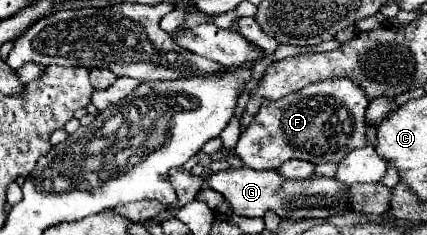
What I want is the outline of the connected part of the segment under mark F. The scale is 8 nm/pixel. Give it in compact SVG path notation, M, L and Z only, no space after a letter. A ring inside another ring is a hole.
M330 78L310 84L276 102L266 102L254 116L252 124L242 132L236 154L248 168L274 170L290 158L308 160L312 164L340 162L354 148L368 146L366 108L370 100L364 90L350 78Z

